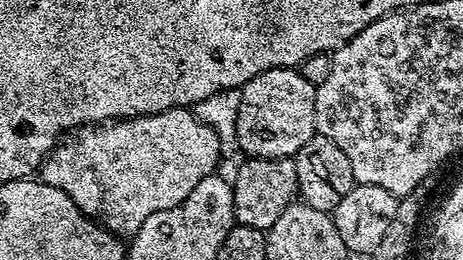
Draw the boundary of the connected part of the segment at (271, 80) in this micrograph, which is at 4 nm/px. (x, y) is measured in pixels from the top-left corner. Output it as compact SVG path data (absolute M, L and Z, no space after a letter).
M291 67L258 73L239 88L236 146L250 159L287 159L294 157L316 129L316 88Z

